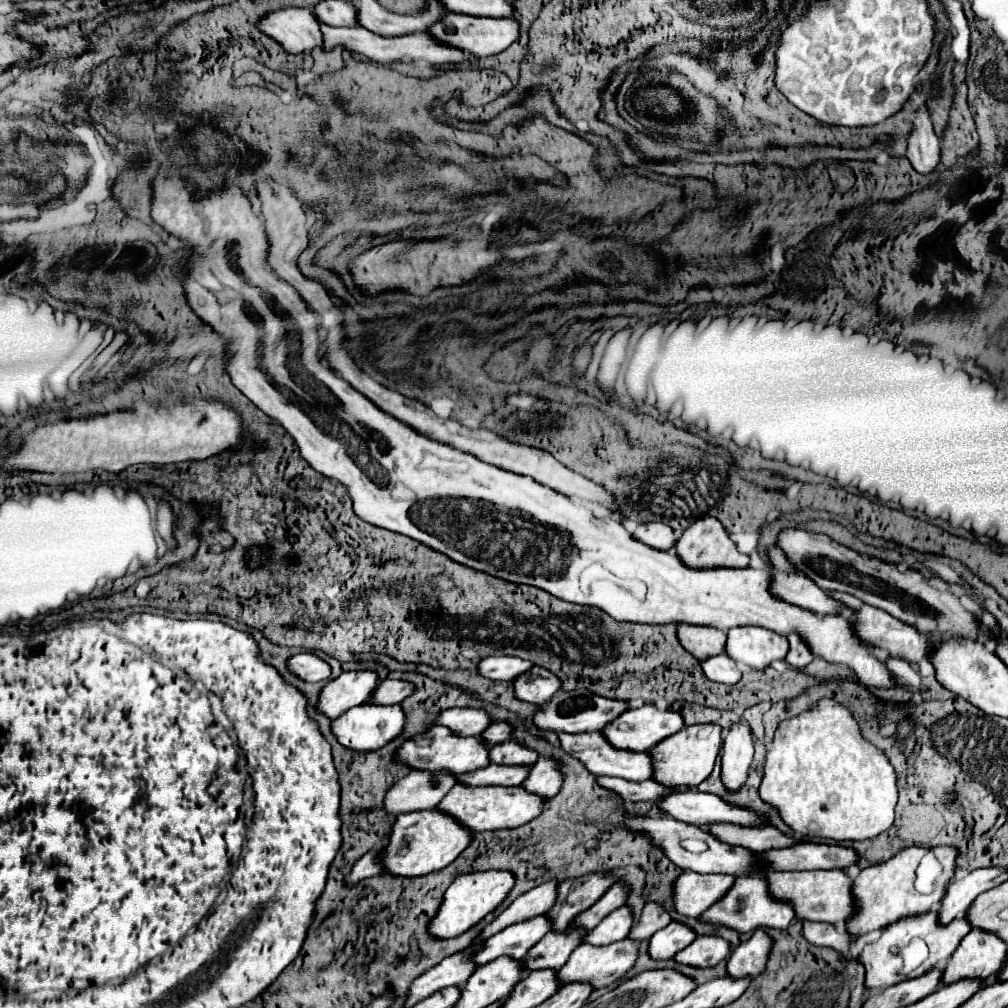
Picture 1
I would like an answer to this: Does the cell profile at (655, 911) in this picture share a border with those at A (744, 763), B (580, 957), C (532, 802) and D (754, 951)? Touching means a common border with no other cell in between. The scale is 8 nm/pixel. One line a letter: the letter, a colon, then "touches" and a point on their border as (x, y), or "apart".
A: apart
B: touches (633, 940)
C: apart
D: apart

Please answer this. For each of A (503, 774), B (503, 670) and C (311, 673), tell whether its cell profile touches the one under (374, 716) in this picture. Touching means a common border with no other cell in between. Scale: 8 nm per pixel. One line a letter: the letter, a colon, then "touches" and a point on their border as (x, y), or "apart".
A: apart
B: apart
C: apart

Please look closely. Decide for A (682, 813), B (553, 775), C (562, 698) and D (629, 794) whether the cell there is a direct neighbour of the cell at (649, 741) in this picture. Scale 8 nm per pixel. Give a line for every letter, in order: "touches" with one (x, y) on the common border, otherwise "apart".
A: apart
B: apart
C: touches (615, 718)
D: apart

